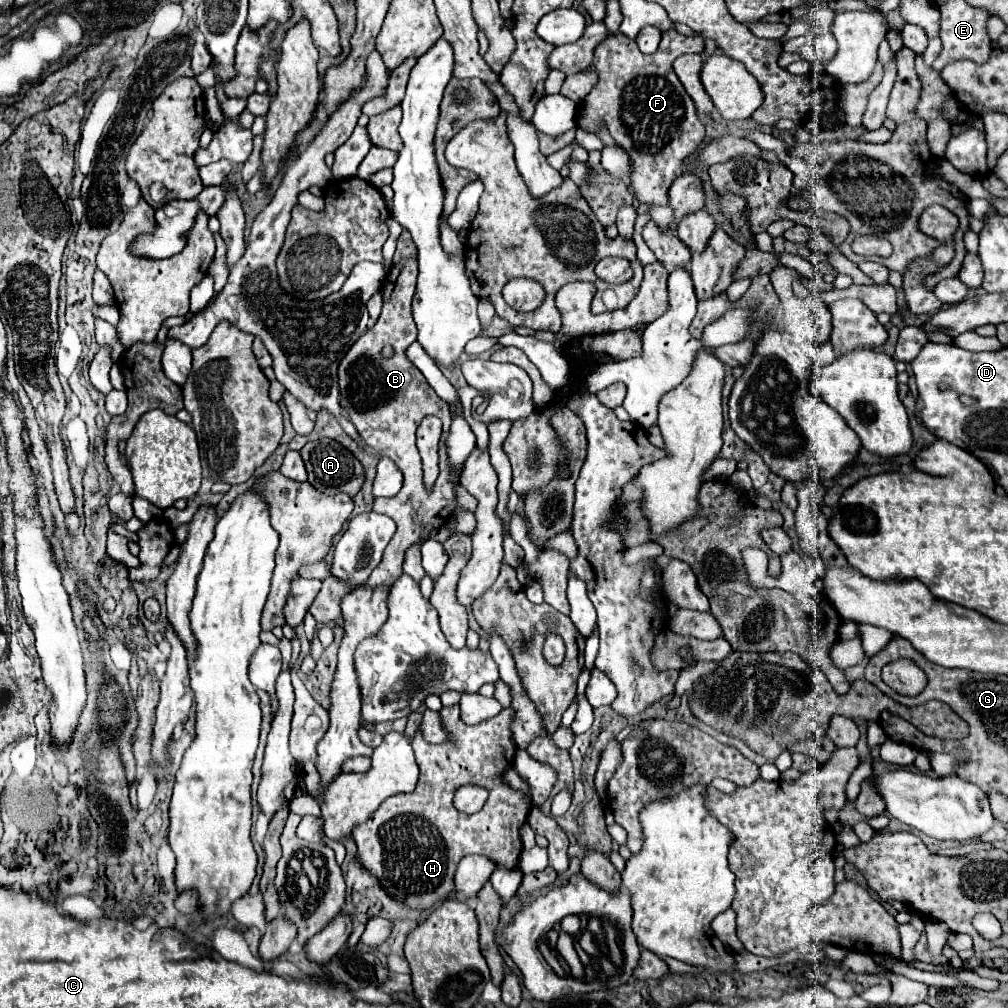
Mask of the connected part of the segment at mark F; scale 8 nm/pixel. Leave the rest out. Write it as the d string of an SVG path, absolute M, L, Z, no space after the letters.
M664 30L662 42L654 54L642 54L638 44L620 32L608 34L594 52L590 68L596 70L600 78L580 104L578 124L588 132L596 132L600 122L608 126L610 136L632 158L632 188L642 204L668 204L668 188L682 172L687 171L684 160L696 152L704 138L704 122L672 70L672 60L680 54L702 54L702 50L702 38Z

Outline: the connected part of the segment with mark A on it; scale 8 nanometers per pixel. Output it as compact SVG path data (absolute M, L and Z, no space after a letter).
M318 438L308 442L302 450L302 460L306 464L308 470L308 482L326 494L336 494L336 492L346 492L350 496L354 496L362 484L364 484L364 466L360 464L360 460L348 450L344 448L340 442L332 440L332 438Z

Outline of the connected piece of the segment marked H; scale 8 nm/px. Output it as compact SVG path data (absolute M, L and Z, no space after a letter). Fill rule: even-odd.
M450 706L440 710L444 726L454 736L454 744L440 744L434 746L424 740L422 730L418 728L412 736L412 748L416 752L416 760L420 766L420 780L414 792L410 794L396 794L390 796L380 804L380 808L372 814L372 818L354 828L356 844L358 844L358 862L364 870L368 870L376 880L380 880L382 888L386 888L386 894L406 904L408 908L416 910L430 910L438 900L444 900L454 892L454 874L458 868L458 862L468 854L482 854L490 858L496 866L504 868L518 868L518 858L522 852L522 840L520 840L520 826L530 814L530 798L514 790L506 780L504 772L510 768L512 758L518 750L514 736L512 736L512 722L514 722L514 710L502 708L502 712L486 722L480 722L476 726L466 726L460 720L460 708ZM460 786L484 786L488 790L488 800L484 808L476 814L462 814L454 806L454 792Z

